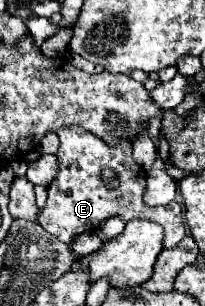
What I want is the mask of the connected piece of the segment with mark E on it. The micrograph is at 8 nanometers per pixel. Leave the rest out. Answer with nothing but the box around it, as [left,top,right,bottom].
[38,126,186,248]

